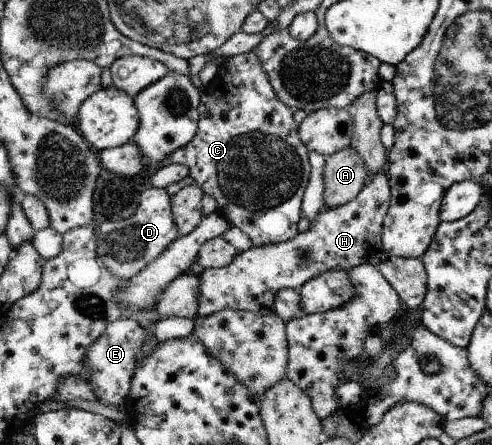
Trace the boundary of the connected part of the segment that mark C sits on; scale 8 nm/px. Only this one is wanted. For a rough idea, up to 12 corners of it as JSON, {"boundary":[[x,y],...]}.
{"boundary":[[259,54],[204,87],[187,165],[254,247],[298,235],[311,173]]}

